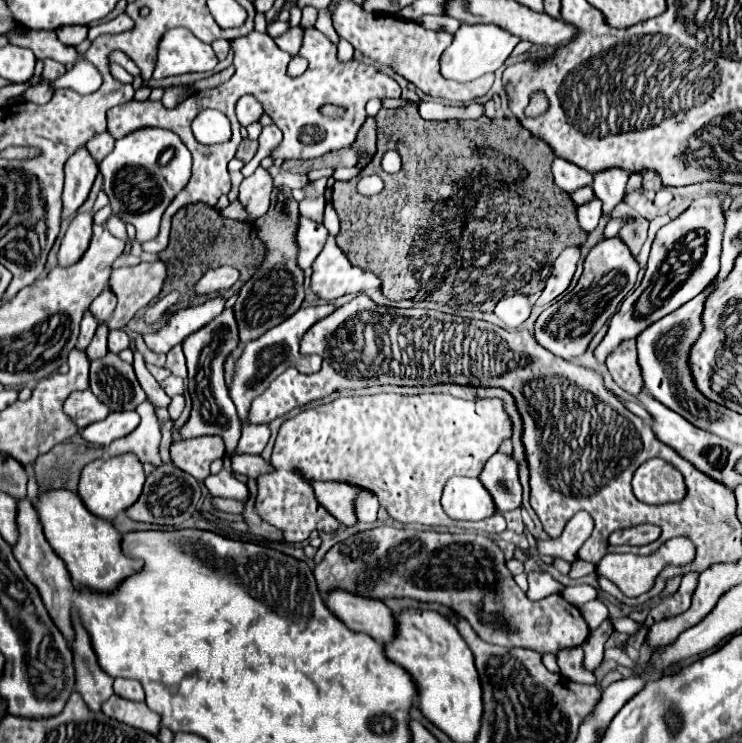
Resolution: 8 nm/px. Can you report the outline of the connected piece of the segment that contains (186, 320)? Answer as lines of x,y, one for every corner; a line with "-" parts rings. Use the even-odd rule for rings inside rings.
216,297
216,299
206,301
204,305
178,311
176,315
170,317
166,327
162,327
156,333
144,335
148,349
154,353
166,355
176,345
180,345
188,335
192,335
192,331
200,331
200,327
204,327
204,323
210,323
212,319
216,319
216,315
220,315
220,311
224,311
224,303
226,301
222,297

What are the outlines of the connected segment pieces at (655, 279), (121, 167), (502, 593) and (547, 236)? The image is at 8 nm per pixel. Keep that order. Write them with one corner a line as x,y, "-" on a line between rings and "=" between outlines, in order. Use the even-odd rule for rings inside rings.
714,193
712,197
696,199
682,215
672,219
656,233
644,279
640,287
628,299
624,299
618,313
612,317
610,329
596,349
598,361
604,361
608,351
618,347
624,339
636,339
648,325
696,297
718,275
720,243
724,235
722,201
726,197
726,193
=
138,129
116,141
114,151
100,161
104,175
104,193
110,199
112,213
124,223
136,227
136,241
154,239
160,219
172,199
188,185
192,175
192,155
180,137
166,129
=
376,527
370,531
356,533
346,541
334,545
324,559
314,567
314,577
318,589
328,593
332,589
346,589
350,593
358,593
364,597
384,599
384,597
410,597
424,603
442,603
452,607
456,613
468,619
472,629
488,643
506,645
506,647
526,647
538,653
556,653
564,647
578,647
588,637
590,629
582,617
582,613
564,601
560,593
554,593
542,601
530,601
524,591
512,579
512,573
506,567
506,559
502,549
486,535
480,533
440,533
440,531
414,531
414,529
394,529
394,527
-
370,571
376,571
376,585
366,587
364,581
-
476,611
484,611
500,615
500,619
514,629
514,633
496,631
496,623
488,627
488,623
480,623
480,615
=
410,105
406,109
382,109
376,115
376,131
378,131
378,151
372,157
372,161
358,173
358,177
342,183
336,181
334,183
334,193
332,193
332,205
340,217
340,233
336,235
336,243
338,247
344,251
344,255
348,257
348,261
360,269
368,269
372,273
376,273
382,279
382,287
384,287
384,295
388,299
400,301
400,299
412,299
412,301
436,301
442,305
448,305
452,309
462,309
462,311
494,311
494,305
508,293
508,291
542,291
544,283
552,271
552,263
556,259
556,255
560,255
560,251
568,245
576,245
580,247
582,243
586,243
588,233
578,225
576,219
576,205
572,203
570,195
566,191
562,191
560,187
556,187
554,179
552,179
552,171
550,165
554,161
552,149
548,147
548,143
544,143
542,139
532,139
530,131
524,129
516,119
490,119
490,117
482,117
476,121
424,121
418,115
418,107
-
388,149
394,149
400,153
402,157
402,169
394,175
384,173
380,167
380,161
384,157
384,153
-
364,175
378,175
384,181
384,189
378,195
372,197
364,197
356,191
356,183
364,177

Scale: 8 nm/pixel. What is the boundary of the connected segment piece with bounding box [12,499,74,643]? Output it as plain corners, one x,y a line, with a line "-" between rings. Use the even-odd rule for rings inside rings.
22,499
18,501
18,541
12,547
16,561
20,563
22,571
26,573
26,577
30,579
30,583
34,583
42,595
42,601
46,605
46,609
50,611
50,617
54,619
54,623
58,625
58,629
64,633
64,637
68,639
68,643
74,639
74,629
72,629
72,597
74,597
74,585
68,577
68,571
62,563
60,557
56,557
56,553
50,549
44,533
42,533
42,525
38,521
38,511
34,507
32,501

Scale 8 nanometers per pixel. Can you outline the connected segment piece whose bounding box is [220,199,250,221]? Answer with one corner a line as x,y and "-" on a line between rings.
236,199
234,203
230,203
226,209
222,209
220,211
224,217
228,217
228,219
232,219
232,221
250,221
250,215
248,215
248,211
244,211
244,207
242,207
242,203

